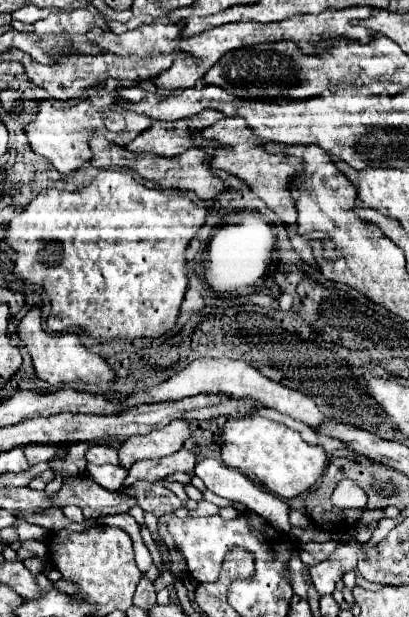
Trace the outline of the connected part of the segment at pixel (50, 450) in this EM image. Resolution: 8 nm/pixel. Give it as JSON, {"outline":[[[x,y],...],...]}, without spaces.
{"outline":[[[27,444],[27,446],[23,446],[29,462],[33,462],[33,464],[51,460],[63,448],[65,448],[65,444]]]}

